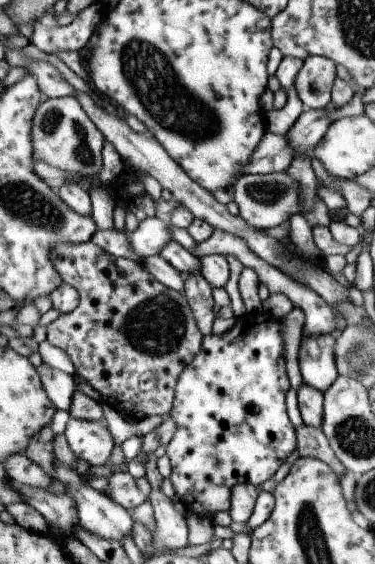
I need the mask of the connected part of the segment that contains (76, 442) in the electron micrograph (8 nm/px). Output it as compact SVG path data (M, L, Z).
M70 416L64 436L77 458L94 466L107 464L116 449L104 418L87 421Z

